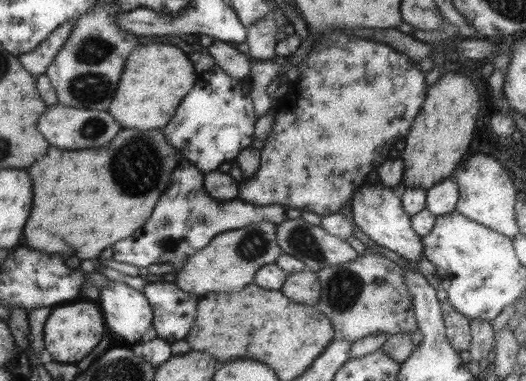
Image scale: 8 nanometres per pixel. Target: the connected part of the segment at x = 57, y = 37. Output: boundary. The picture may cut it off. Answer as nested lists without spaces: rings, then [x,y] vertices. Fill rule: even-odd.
[[[75,20],[62,23],[33,51],[18,56],[23,68],[34,76],[45,74],[53,58],[63,45],[65,45],[65,41],[67,41],[69,35],[71,35],[73,27],[75,27]]]

